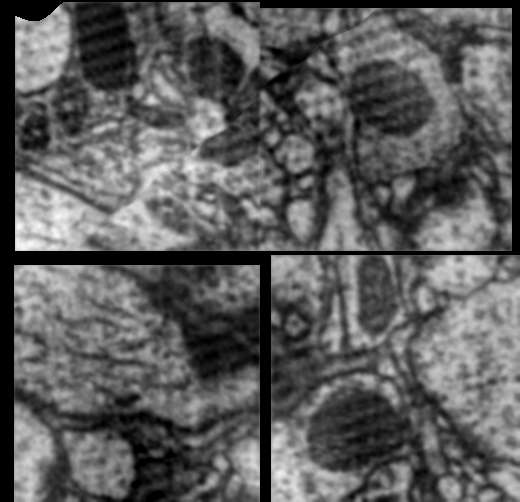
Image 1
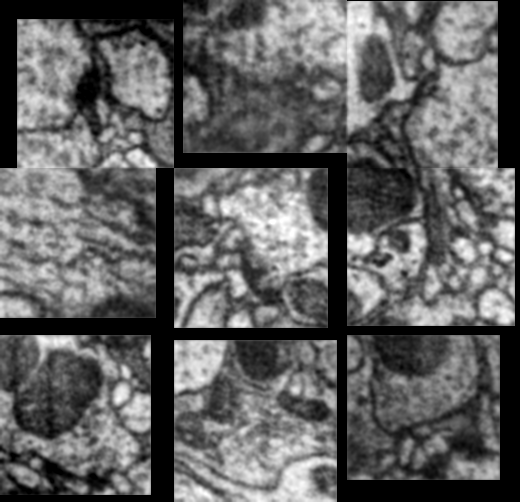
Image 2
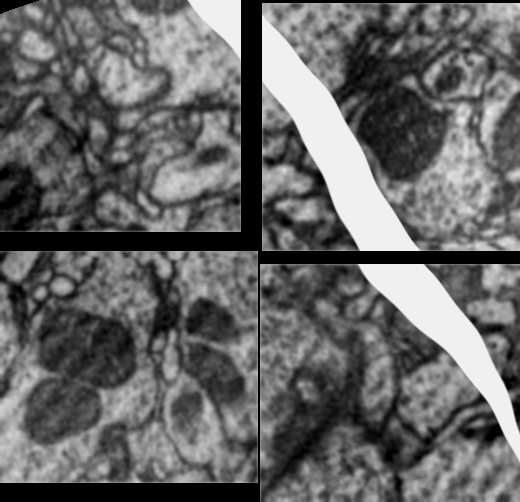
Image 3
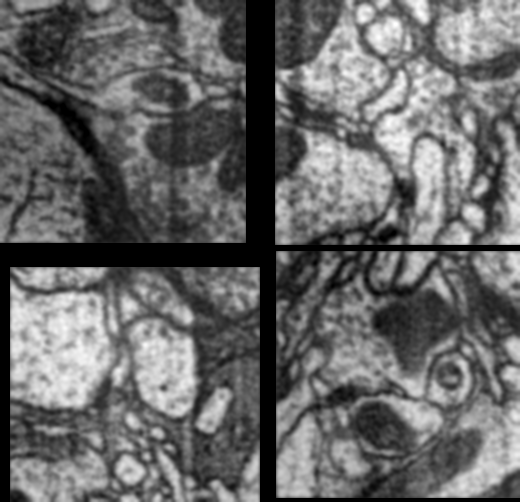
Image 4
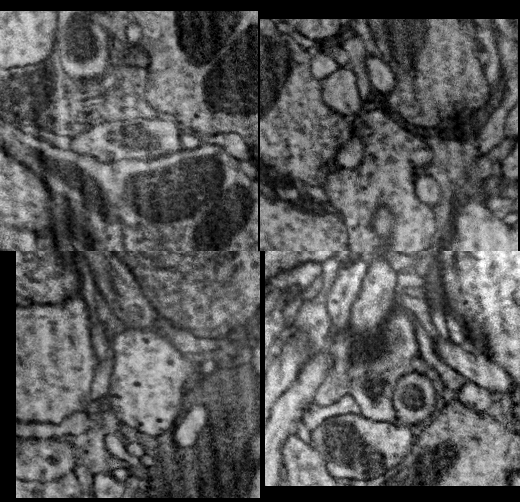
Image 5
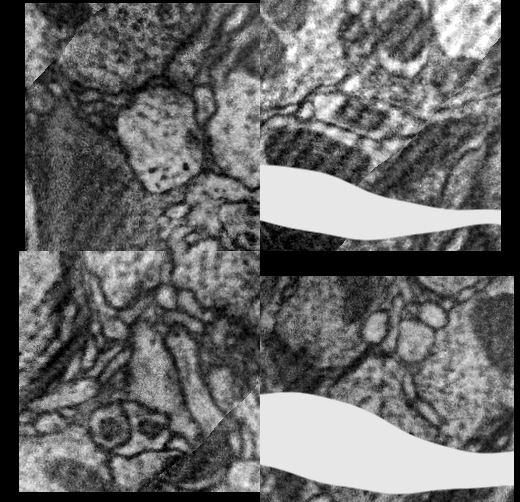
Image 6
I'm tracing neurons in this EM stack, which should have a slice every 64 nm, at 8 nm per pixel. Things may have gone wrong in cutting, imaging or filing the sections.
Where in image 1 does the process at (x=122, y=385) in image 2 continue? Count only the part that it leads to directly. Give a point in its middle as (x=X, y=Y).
(x=271, y=136)

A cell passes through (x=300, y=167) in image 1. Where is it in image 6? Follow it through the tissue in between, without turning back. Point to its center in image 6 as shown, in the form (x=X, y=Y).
(x=417, y=339)

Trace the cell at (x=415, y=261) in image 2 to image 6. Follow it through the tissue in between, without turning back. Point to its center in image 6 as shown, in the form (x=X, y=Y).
(x=109, y=427)

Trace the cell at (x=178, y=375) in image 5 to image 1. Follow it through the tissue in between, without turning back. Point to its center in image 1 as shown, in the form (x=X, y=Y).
(x=100, y=463)

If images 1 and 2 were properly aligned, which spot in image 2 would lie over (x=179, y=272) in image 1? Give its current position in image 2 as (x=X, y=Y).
(x=205, y=18)

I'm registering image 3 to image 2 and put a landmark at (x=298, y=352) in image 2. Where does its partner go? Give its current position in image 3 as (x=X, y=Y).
(x=74, y=478)

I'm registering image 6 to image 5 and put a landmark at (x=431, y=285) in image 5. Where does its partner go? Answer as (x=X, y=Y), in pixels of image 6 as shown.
(x=91, y=337)

